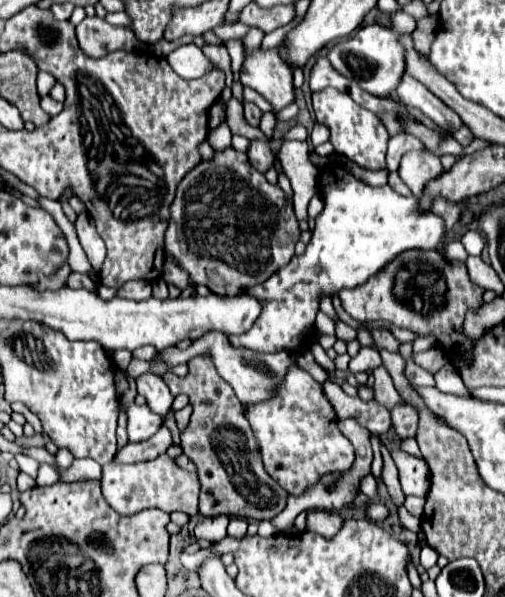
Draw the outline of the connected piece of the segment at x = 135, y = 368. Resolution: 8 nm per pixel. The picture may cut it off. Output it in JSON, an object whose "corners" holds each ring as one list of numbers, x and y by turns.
{"corners":[[132,358,130,366,128,366,128,374,132,378,138,378,138,374,150,372,150,366,152,366,152,360,136,360,136,358]]}

